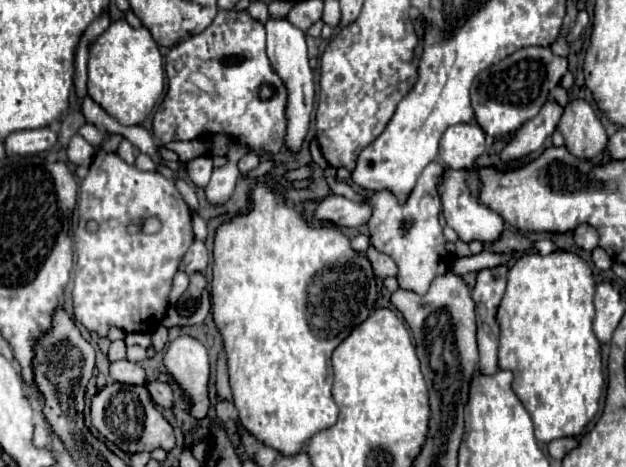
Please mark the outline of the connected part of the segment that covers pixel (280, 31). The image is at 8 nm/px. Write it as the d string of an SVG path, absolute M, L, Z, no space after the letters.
M286 18L284 20L268 20L266 22L266 46L268 46L268 58L288 90L286 146L292 152L300 152L304 138L308 134L308 128L310 128L310 114L312 114L312 106L314 106L314 76L308 66L306 36L302 30L296 30Z

